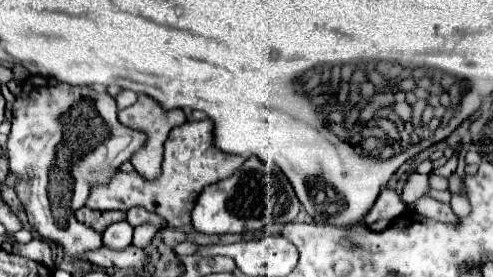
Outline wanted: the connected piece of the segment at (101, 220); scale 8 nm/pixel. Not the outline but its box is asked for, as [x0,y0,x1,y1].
[77,206,127,234]

